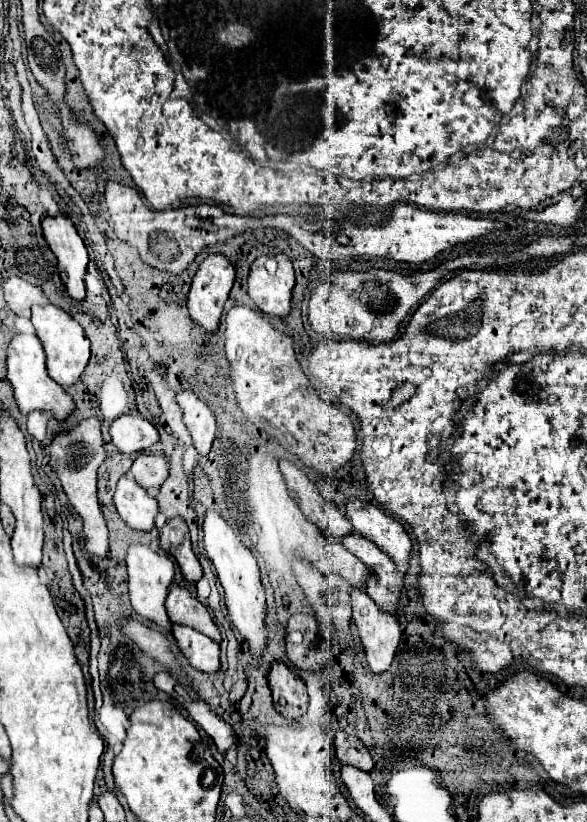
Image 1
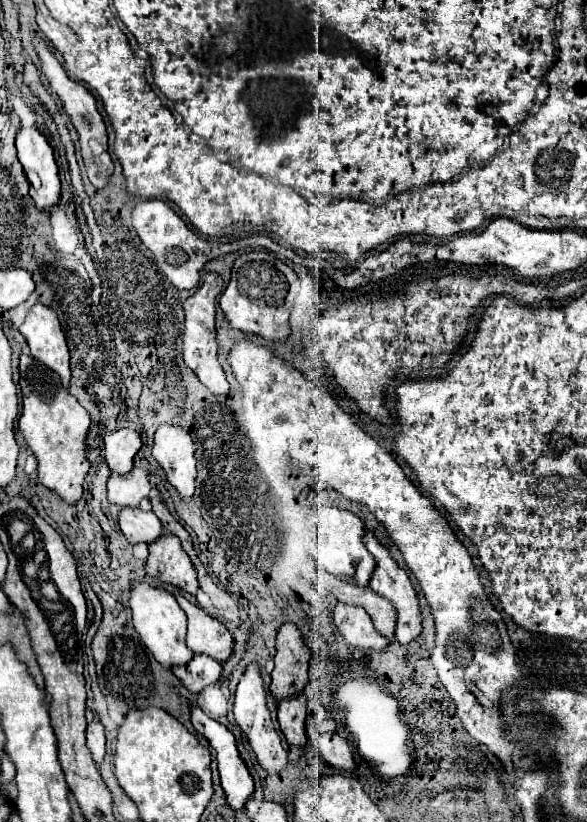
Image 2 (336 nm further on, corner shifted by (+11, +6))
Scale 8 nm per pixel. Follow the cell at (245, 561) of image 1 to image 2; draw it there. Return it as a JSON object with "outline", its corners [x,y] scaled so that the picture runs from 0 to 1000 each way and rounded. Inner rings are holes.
{"outline":[[[431,803],[428,808],[421,808],[407,832],[404,832],[404,842],[400,842],[400,854],[397,854],[397,869],[404,881],[411,883],[411,888],[417,891],[424,908],[431,910],[441,929],[455,937],[455,939],[479,939],[489,929],[489,915],[479,910],[479,898],[472,895],[465,878],[462,878],[462,869],[455,861],[455,842],[448,835],[448,825],[445,825],[445,815],[441,815],[441,805]]]}

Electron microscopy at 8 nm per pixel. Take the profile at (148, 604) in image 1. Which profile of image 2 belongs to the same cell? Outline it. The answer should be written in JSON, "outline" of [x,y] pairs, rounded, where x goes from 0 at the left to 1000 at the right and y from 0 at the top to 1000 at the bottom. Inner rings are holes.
{"outline":[[[223,708],[223,723],[220,723],[220,737],[227,742],[227,762],[233,771],[240,774],[244,783],[264,803],[274,810],[298,810],[298,808],[319,808],[329,798],[329,793],[315,786],[315,769],[319,769],[319,749],[305,740],[295,723],[288,723],[278,715],[264,715],[250,708]]]}

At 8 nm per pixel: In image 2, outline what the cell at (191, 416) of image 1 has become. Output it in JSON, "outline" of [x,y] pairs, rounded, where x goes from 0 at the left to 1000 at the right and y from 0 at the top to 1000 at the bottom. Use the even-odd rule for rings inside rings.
{"outline":[[[278,513],[264,526],[261,557],[274,564],[284,577],[284,584],[302,594],[308,603],[329,603],[336,560],[332,540],[322,530],[322,523],[291,513]]]}

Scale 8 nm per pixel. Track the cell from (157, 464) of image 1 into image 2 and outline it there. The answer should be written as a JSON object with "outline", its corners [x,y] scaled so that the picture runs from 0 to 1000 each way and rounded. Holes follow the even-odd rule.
{"outline":[[[230,567],[216,577],[189,577],[182,586],[186,596],[186,611],[199,616],[237,616],[244,606],[254,603],[257,599],[257,586],[254,586],[254,574],[247,569]]]}

